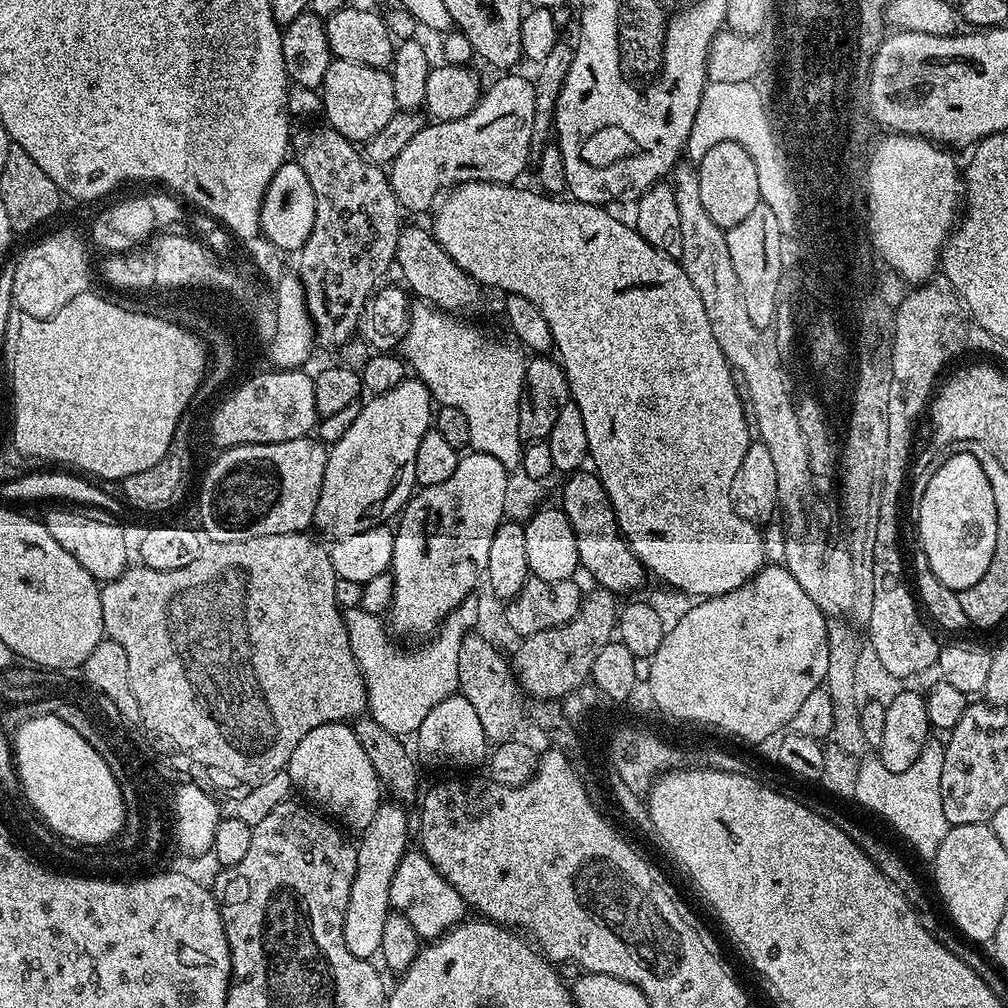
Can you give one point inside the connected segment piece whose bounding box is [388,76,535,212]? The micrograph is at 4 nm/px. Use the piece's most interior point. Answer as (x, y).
(492, 144)

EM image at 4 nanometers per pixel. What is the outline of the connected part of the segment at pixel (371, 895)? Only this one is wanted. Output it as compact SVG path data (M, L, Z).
M396 802L381 803L374 814L368 828L363 829L361 840L358 840L356 857L358 866L354 874L354 882L350 886L350 902L344 915L344 945L363 960L372 960L382 946L382 930L386 926L386 918L390 914L390 886L394 878L394 870L398 870L398 862L409 851L408 816Z

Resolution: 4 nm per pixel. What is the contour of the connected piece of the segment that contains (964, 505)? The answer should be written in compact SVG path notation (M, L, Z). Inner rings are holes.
M956 451L935 465L924 499L914 516L916 532L924 539L919 551L932 566L934 578L959 594L977 584L990 568L990 558L994 558L998 542L998 514L994 510L994 490L990 490L982 462L978 462L974 454Z

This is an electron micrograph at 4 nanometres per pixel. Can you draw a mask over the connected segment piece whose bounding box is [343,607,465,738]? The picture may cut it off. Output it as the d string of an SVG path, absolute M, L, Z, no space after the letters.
M362 607L345 608L343 613L348 627L350 650L364 675L364 685L368 688L367 711L379 725L396 736L407 737L407 732L414 731L419 724L421 727L427 721L430 710L434 710L438 702L453 695L460 687L458 646L462 646L465 636L464 611L457 608L451 612L448 619L439 625L438 635L421 643L424 645L417 652L403 652L398 645L392 644L393 637L380 616L370 614Z

